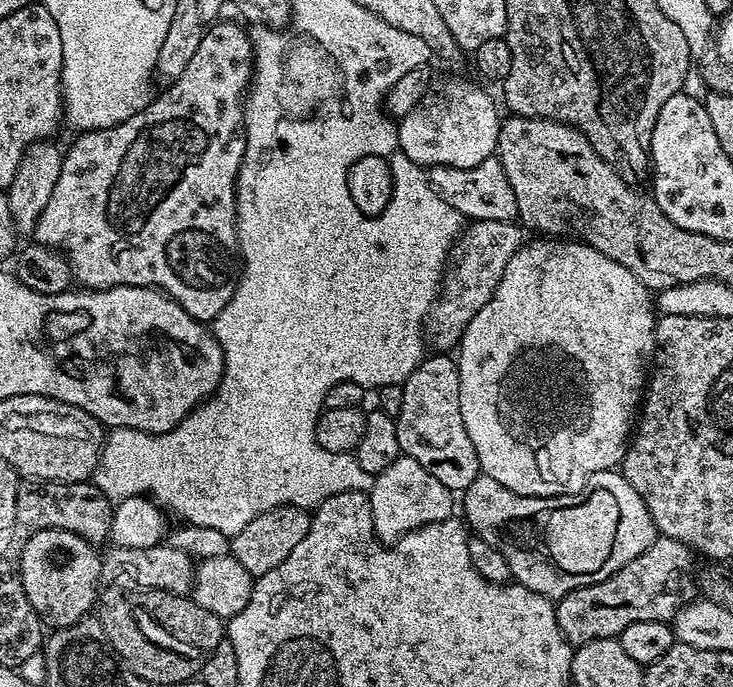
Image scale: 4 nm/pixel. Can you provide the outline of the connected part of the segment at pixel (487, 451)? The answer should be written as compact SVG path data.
M572 238L536 239L540 240L533 244L525 243L514 254L514 258L510 258L490 302L486 302L486 306L482 306L482 310L470 318L462 334L458 345L460 356L455 357L460 375L460 409L466 434L470 434L470 442L474 442L483 475L494 478L494 482L502 482L506 490L514 490L523 496L569 496L584 487L588 477L594 473L613 471L623 461L624 453L630 447L630 437L638 419L638 409L646 392L646 381L656 351L658 316L649 289L638 282L638 278L634 278L626 266L614 262L614 258L606 258L606 254L597 248Z

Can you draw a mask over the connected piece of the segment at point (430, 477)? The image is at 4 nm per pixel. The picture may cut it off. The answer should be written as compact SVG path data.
M402 454L375 477L368 496L368 507L372 510L371 531L381 545L391 546L422 526L449 519L453 515L452 500L453 492L442 486L426 466L418 466L414 458Z

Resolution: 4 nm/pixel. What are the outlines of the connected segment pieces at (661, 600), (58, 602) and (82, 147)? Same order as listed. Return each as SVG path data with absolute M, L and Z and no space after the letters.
M657 535L656 541L653 542L649 548L642 550L642 554L638 554L638 558L626 562L626 566L622 566L614 574L610 574L610 578L606 578L602 582L594 582L590 586L575 588L574 591L566 593L562 599L555 601L556 617L558 618L558 626L562 634L568 639L569 644L579 646L582 644L589 644L591 640L611 640L619 637L620 632L626 630L626 626L631 626L633 622L658 622L659 620L671 622L675 620L677 612L679 612L685 604L691 604L698 596L698 580L694 575L694 568L692 572L692 559L694 559L694 553L692 549L688 548L684 543L678 542L676 539L670 538L669 536Z
M44 526L24 544L20 552L18 575L30 606L49 629L74 626L97 607L101 587L101 553L97 545L65 528Z
M216 22L205 31L202 42L198 42L198 50L194 50L194 58L182 70L180 77L171 81L160 97L153 99L141 112L135 112L129 120L115 124L102 130L81 132L75 138L72 149L64 152L62 174L58 174L58 182L54 186L54 194L50 194L50 202L46 202L46 210L36 223L35 243L54 248L72 267L72 278L77 285L88 290L113 288L114 286L142 286L143 288L159 288L174 302L186 310L195 320L211 322L216 315L230 302L242 275L242 257L240 244L236 240L236 179L240 163L244 161L246 150L246 134L244 133L244 98L249 84L252 83L252 38L236 24Z

